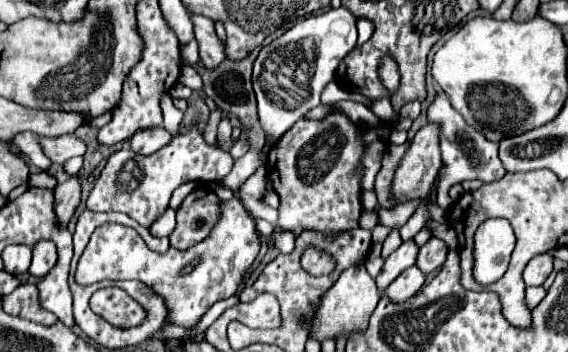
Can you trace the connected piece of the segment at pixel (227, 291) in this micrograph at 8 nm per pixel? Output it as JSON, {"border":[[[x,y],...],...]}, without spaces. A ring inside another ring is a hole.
{"border":[[[232,197],[230,201],[220,201],[220,219],[214,225],[214,231],[210,231],[210,235],[202,243],[186,251],[170,247],[166,253],[156,253],[148,249],[142,237],[130,227],[118,223],[108,223],[98,227],[78,261],[74,279],[80,285],[92,285],[104,279],[108,281],[138,279],[164,299],[168,311],[166,323],[184,329],[196,329],[202,315],[216,301],[232,297],[238,291],[258,251],[260,251],[260,235],[256,231],[256,221],[246,213],[242,203],[236,197]],[[196,257],[202,259],[198,267],[190,275],[182,277],[180,275],[182,267],[186,267]]]}

